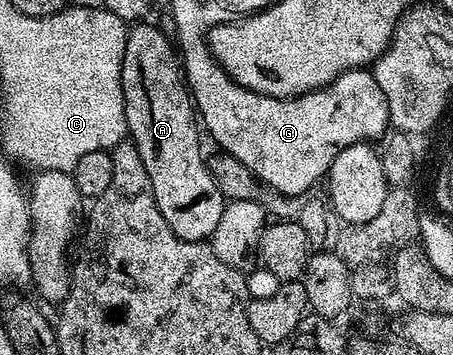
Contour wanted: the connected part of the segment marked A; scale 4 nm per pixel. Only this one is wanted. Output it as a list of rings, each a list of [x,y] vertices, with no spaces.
[[[133,26],[128,33],[120,78],[128,135],[142,157],[142,165],[146,165],[146,173],[150,177],[158,209],[162,209],[162,217],[166,217],[170,229],[174,229],[174,233],[180,239],[204,241],[215,233],[226,200],[214,177],[208,172],[205,152],[200,152],[202,131],[198,126],[198,115],[194,110],[190,92],[182,78],[182,67],[174,50],[173,40],[169,36],[168,40],[156,27],[135,27]]]

